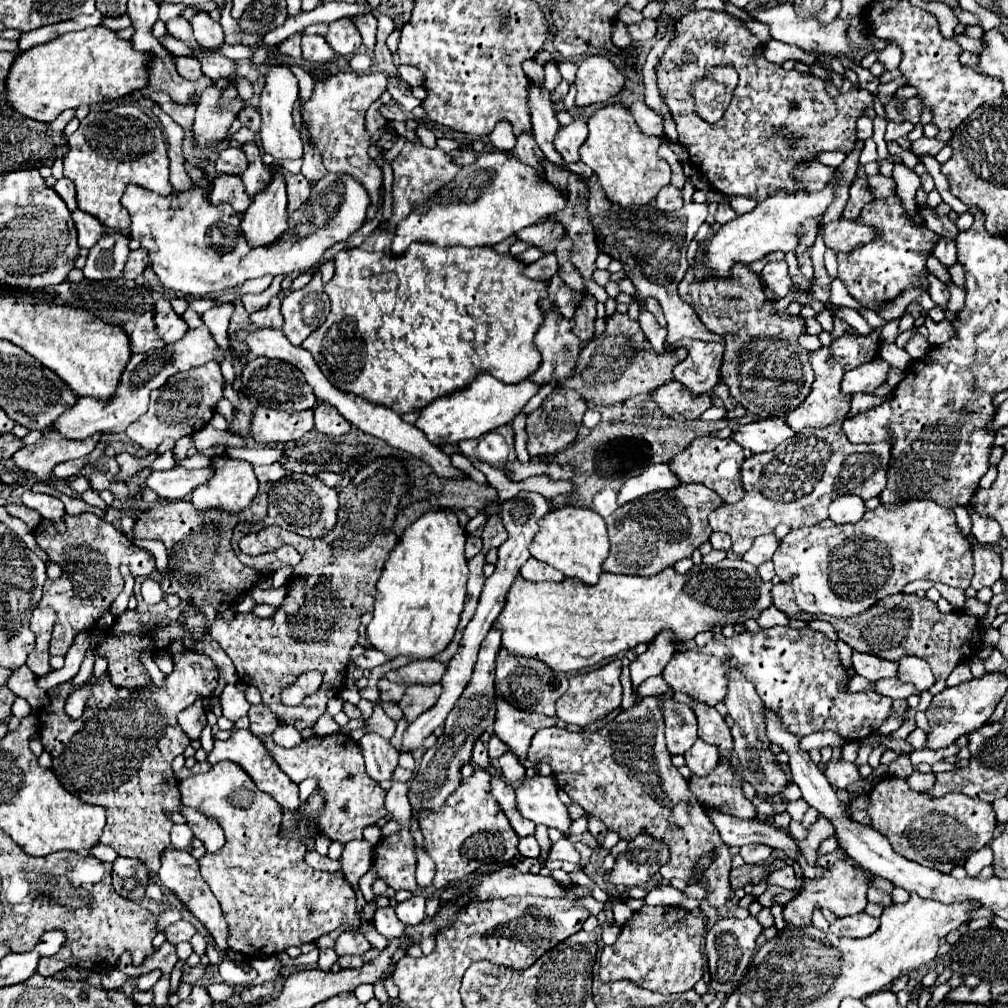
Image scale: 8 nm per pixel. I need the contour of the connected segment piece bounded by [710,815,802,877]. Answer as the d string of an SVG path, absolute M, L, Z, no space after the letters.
M710 815L710 819L712 819L714 827L718 829L718 833L722 835L722 841L728 847L764 843L772 849L782 849L786 853L786 857L790 859L796 875L802 877L802 867L798 863L800 847L788 833L784 833L784 831L776 829L774 825L760 821L760 819L744 821L744 819L734 819L732 815Z

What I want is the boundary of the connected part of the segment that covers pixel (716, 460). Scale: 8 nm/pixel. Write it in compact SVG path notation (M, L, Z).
M714 435L694 439L684 451L674 455L668 463L670 471L684 483L704 483L712 491L716 491L726 503L736 503L742 499L744 489L740 485L740 467L744 461L744 451L734 443L734 439L718 439Z

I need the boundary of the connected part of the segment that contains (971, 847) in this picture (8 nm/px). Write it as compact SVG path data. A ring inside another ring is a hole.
M892 775L880 779L870 791L870 805L866 813L870 815L872 827L890 839L896 853L944 873L964 865L972 853L990 843L996 827L992 803L972 799L962 793L946 793L944 797L924 795L910 789L904 779Z

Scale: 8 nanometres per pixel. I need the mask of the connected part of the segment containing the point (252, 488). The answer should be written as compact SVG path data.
M224 451L220 455L212 457L210 469L212 469L212 477L204 485L198 485L192 493L192 503L198 511L210 509L210 507L224 507L226 511L240 511L252 503L252 499L258 491L258 479L248 461L230 459Z

